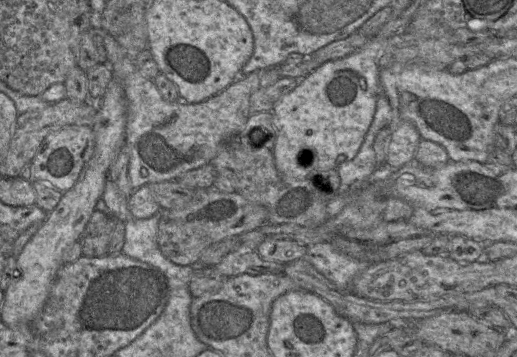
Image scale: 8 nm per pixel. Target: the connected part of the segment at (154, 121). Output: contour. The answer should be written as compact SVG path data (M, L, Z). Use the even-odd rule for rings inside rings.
M105 34L104 47L107 63L113 75L121 79L127 102L127 122L125 144L129 148L129 178L134 189L144 185L169 180L176 180L181 174L210 163L221 147L231 139L238 137L251 115L249 101L251 95L260 88L258 71L238 76L237 79L225 90L209 99L190 104L183 100L168 102L164 100L153 80L145 78L131 60L127 51L109 34Z

